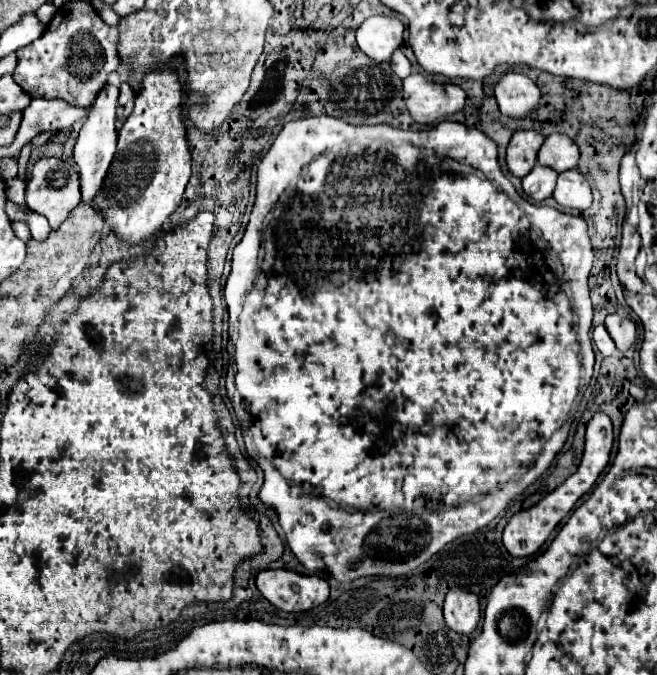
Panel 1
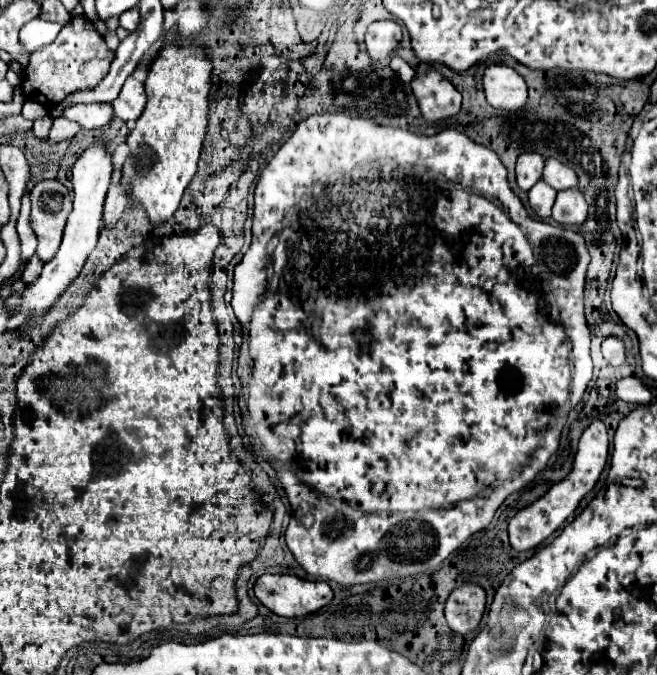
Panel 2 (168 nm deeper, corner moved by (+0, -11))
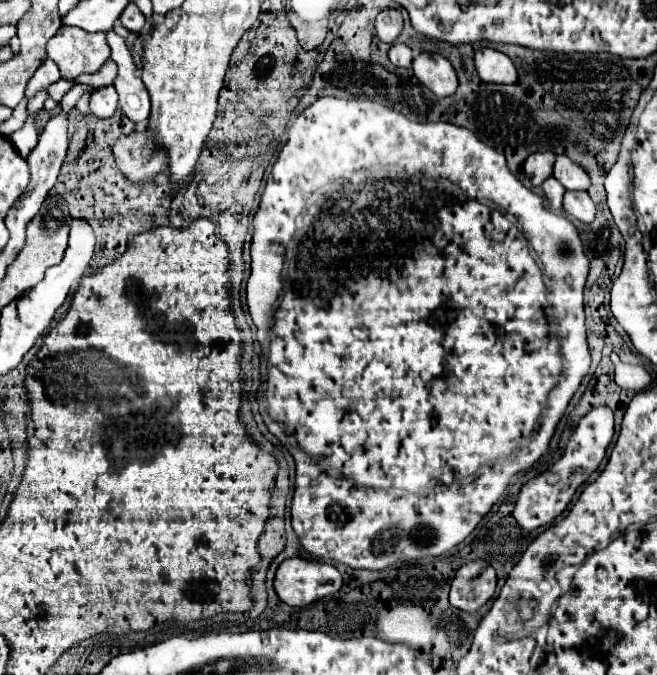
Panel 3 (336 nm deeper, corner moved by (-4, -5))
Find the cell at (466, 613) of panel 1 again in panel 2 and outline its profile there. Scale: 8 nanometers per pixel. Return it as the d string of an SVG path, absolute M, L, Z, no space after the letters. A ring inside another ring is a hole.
M462 585L454 589L444 609L448 627L458 635L468 635L478 627L484 607L486 607L486 593L482 587Z

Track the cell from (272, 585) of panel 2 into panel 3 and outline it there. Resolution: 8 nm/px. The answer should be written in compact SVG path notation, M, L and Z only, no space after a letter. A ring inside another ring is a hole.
M292 557L276 571L274 589L292 607L306 607L322 597L334 595L342 587L342 575L330 563Z

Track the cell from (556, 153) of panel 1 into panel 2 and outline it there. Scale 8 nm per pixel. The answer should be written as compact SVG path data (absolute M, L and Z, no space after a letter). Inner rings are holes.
M546 159L542 179L544 179L550 187L554 187L556 191L572 189L572 187L578 185L576 173L574 173L570 167L566 167L564 163L560 163L558 159Z

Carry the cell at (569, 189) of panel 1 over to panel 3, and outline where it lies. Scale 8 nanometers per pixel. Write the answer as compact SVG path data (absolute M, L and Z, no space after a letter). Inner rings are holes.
M566 191L564 211L582 223L592 223L596 215L596 205L586 191Z

